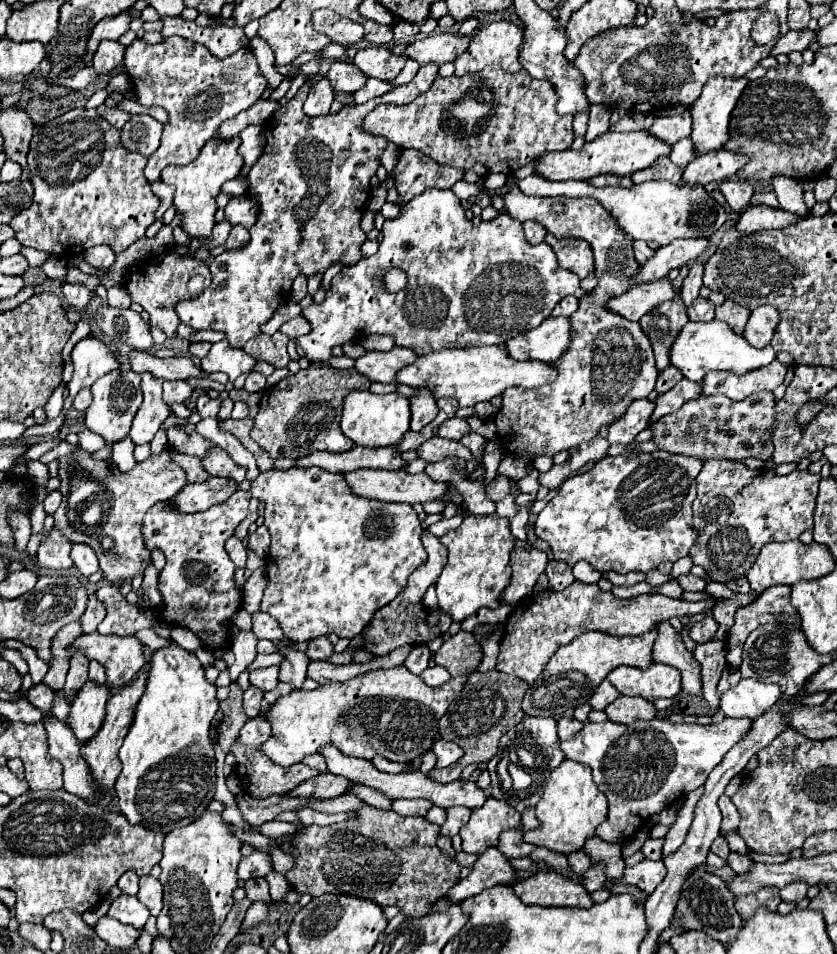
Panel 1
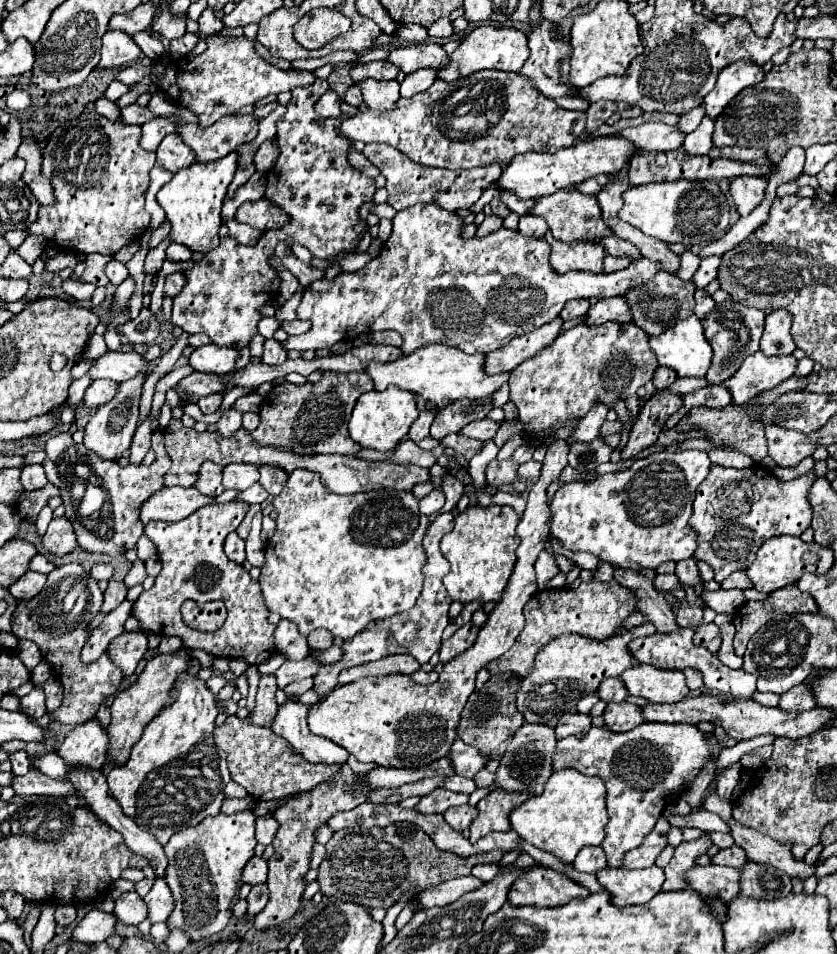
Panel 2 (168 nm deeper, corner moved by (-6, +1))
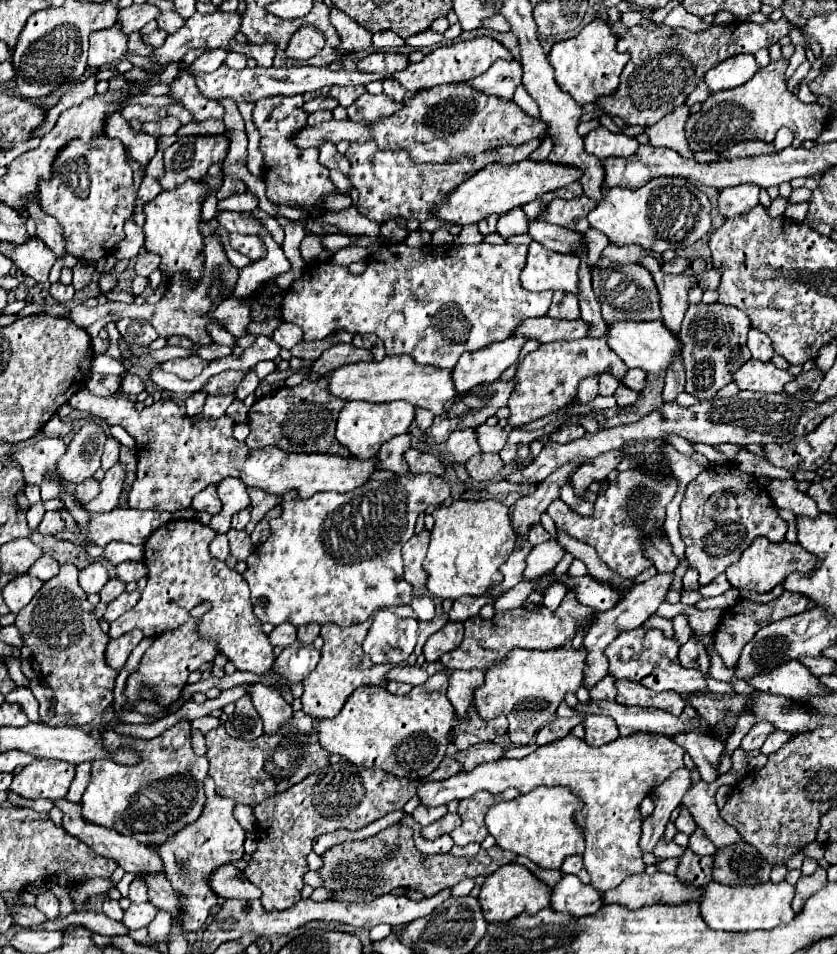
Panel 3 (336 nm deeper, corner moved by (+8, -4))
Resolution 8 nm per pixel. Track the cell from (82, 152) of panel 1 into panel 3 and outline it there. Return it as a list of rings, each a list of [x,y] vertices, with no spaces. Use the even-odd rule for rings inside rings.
[[[100,136],[100,140],[92,140],[92,144],[84,144],[82,140],[72,140],[72,144],[68,144],[68,148],[64,148],[64,152],[60,152],[60,156],[56,158],[52,180],[40,182],[40,208],[62,224],[68,252],[76,258],[86,258],[94,262],[104,258],[98,256],[98,252],[114,250],[116,244],[124,238],[124,222],[134,212],[134,200],[136,200],[136,190],[132,180],[132,168],[128,164],[124,146],[120,144],[120,140],[112,140],[108,136]]]

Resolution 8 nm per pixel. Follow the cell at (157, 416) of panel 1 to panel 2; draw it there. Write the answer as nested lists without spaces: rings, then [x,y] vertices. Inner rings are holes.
[[[148,415],[140,423],[140,427],[136,429],[136,435],[134,435],[132,447],[130,447],[130,463],[134,463],[134,465],[140,465],[142,459],[144,459],[144,455],[150,451],[150,437],[154,433],[152,423],[154,423],[154,417]]]

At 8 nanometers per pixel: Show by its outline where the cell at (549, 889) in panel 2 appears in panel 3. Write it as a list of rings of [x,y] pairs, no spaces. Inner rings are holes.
[[[508,864],[504,868],[498,868],[492,876],[486,876],[482,888],[480,888],[480,906],[486,922],[508,922],[522,912],[536,914],[542,908],[550,906],[550,886],[540,882],[526,866],[520,864]]]

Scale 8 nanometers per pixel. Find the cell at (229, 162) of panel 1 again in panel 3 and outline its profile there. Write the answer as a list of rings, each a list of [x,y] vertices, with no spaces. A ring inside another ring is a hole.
[[[186,180],[184,184],[176,186],[172,192],[160,192],[152,202],[144,206],[144,214],[146,214],[144,248],[162,258],[160,272],[166,278],[172,278],[174,274],[182,274],[192,284],[196,284],[202,278],[204,240],[198,232],[202,194],[204,194],[204,182]]]

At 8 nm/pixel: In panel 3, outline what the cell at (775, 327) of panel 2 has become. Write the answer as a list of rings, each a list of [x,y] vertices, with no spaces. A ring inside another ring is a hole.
[[[760,330],[748,332],[748,348],[752,352],[752,358],[762,360],[762,362],[768,362],[774,354],[774,348],[772,348],[768,336],[764,336],[764,332],[760,332]]]

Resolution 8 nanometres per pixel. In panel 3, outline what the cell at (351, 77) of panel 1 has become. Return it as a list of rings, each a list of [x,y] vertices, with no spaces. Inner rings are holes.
[[[384,92],[378,96],[372,94],[362,94],[350,108],[348,108],[348,118],[352,122],[366,122],[372,124],[380,118],[388,118],[392,114],[396,114],[400,108],[404,106],[404,102],[394,102],[390,96],[386,96]]]

